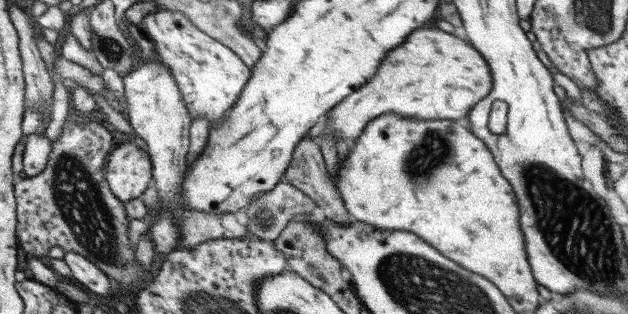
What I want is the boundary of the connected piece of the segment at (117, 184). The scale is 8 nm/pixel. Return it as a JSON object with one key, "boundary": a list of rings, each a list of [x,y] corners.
{"boundary":[[[126,141],[112,151],[108,161],[108,182],[112,192],[124,203],[141,198],[151,185],[153,178],[153,162],[147,149],[142,150],[133,141]]]}

